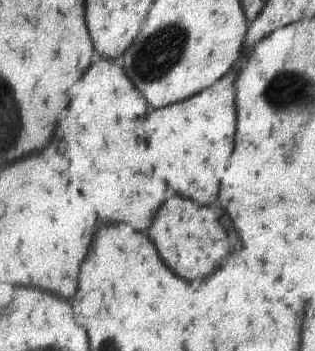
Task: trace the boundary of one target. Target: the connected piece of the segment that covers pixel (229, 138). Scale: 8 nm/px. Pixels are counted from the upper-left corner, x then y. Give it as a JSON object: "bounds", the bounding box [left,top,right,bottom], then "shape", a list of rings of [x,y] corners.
{"bounds":[134,73,240,207],"shape":[[[228,73],[220,83],[212,85],[204,93],[166,107],[152,109],[150,105],[143,118],[142,131],[146,131],[146,161],[152,165],[172,165],[172,167],[153,167],[157,176],[170,177],[170,185],[166,185],[160,177],[134,177],[136,189],[144,191],[146,201],[168,201],[172,195],[184,195],[194,199],[206,207],[220,205],[220,181],[226,167],[232,165],[232,157],[236,155],[236,139],[240,127],[240,111],[236,105],[236,73]]]}

